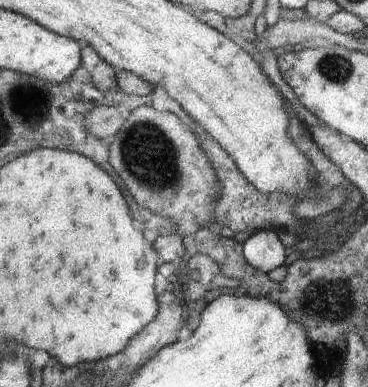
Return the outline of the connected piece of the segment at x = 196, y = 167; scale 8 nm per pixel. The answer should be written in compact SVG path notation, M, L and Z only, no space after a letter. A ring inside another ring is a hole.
M147 104L137 106L126 114L121 128L109 141L109 164L119 174L145 215L167 219L180 237L191 236L203 228L205 223L215 222L213 204L215 200L219 200L219 180L215 178L215 170L199 148L197 138L188 125L173 113L157 111Z

